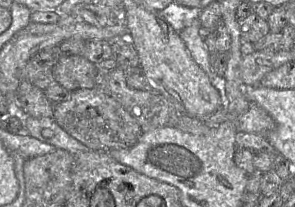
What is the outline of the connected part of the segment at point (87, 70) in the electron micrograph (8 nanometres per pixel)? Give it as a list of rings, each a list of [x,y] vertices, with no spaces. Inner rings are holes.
[[[83,55],[61,56],[52,67],[55,82],[69,91],[92,89],[98,74],[96,64]]]

